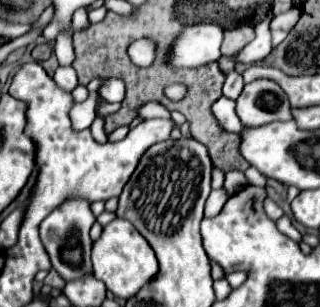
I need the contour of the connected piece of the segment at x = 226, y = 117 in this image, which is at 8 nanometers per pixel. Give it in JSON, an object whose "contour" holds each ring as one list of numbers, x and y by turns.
{"contour":[[220,97,214,105,212,105,212,111,216,115,216,119,220,121,220,125,226,129,226,131,236,131,236,133,242,133,244,129,248,129,236,115,236,101,228,99,228,97]]}

